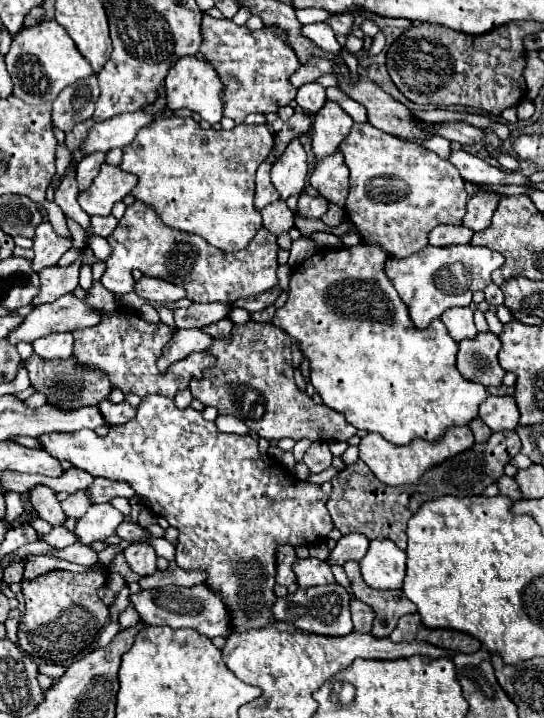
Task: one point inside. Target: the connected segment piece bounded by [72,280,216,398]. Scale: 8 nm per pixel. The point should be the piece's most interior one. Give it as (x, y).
(126, 347)

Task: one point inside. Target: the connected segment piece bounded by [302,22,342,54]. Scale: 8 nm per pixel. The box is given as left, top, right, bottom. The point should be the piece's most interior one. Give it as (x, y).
(321, 36)

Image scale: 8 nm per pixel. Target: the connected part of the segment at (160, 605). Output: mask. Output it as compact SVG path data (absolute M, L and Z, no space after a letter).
M198 584L192 588L166 586L156 590L142 590L130 596L130 604L140 614L140 620L148 626L152 624L152 626L170 626L170 628L194 628L208 638L216 638L216 636L226 638L230 634L226 606L204 584Z

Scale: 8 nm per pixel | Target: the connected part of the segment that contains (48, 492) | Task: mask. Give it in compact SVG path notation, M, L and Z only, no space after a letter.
M36 486L32 490L32 504L34 504L38 516L42 520L50 522L52 526L62 526L68 520L54 490L48 486Z

